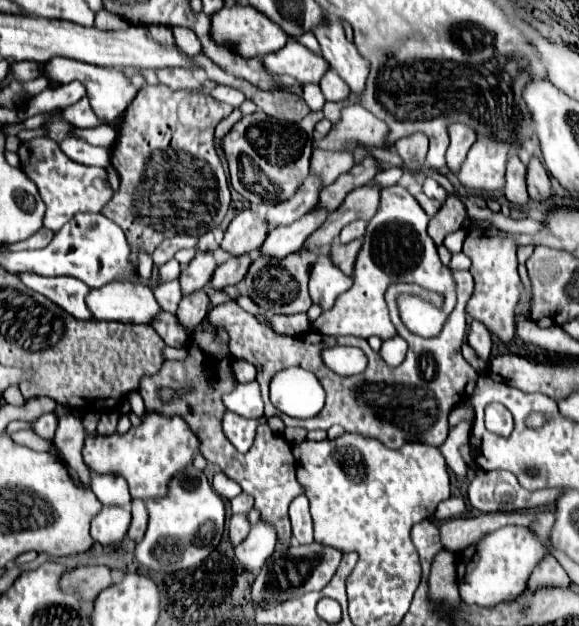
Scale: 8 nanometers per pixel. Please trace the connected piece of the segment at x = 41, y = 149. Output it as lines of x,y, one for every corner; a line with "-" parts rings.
35,138
31,142
21,142
17,156
21,160
21,170
37,184
39,194
47,204
43,224
53,232
61,230
61,226
67,224
77,212
101,212
101,208
113,196
113,190
107,184
105,168
81,166
65,158
65,154
61,154
59,150
59,144
51,138

